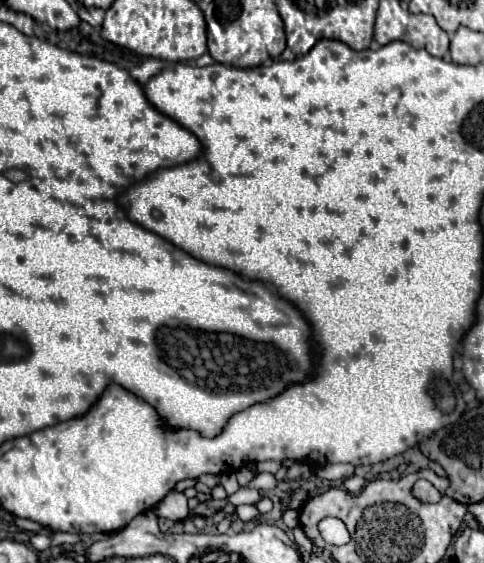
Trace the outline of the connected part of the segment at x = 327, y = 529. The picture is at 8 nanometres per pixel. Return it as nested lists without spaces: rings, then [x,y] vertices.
[[[326,516],[326,518],[320,520],[318,528],[320,528],[322,538],[324,538],[328,544],[348,544],[348,542],[350,542],[350,532],[348,532],[346,524],[344,524],[340,518]]]

